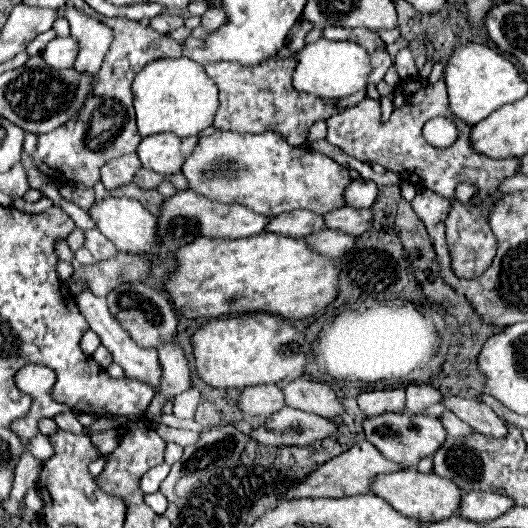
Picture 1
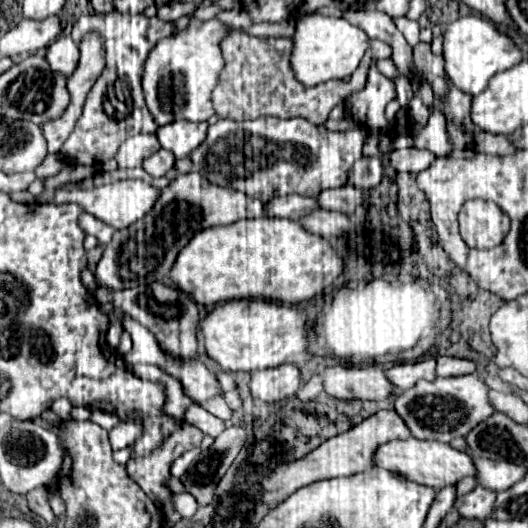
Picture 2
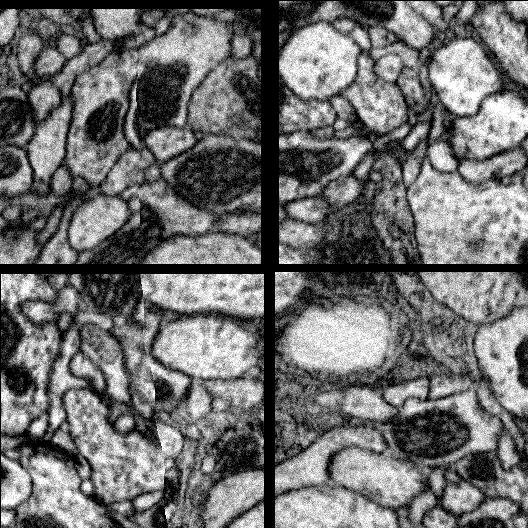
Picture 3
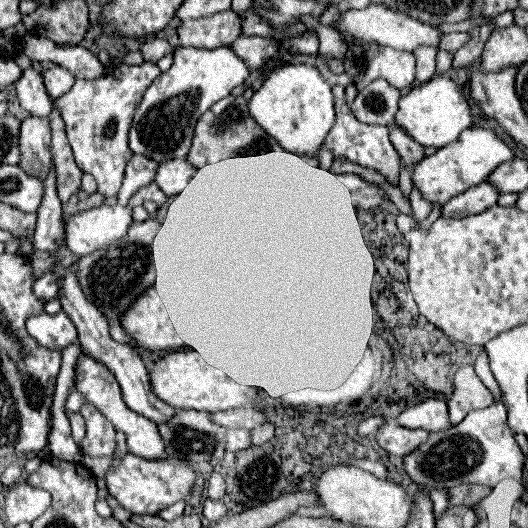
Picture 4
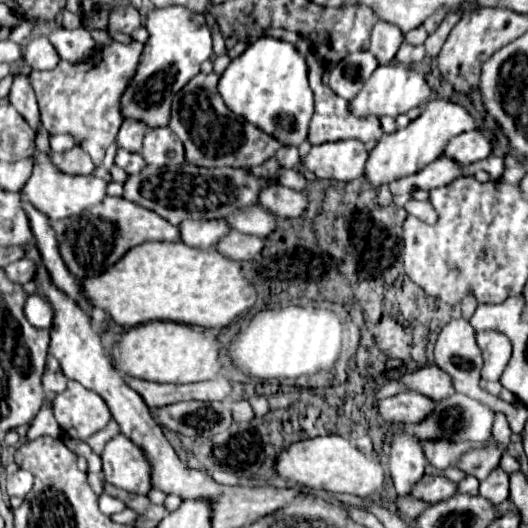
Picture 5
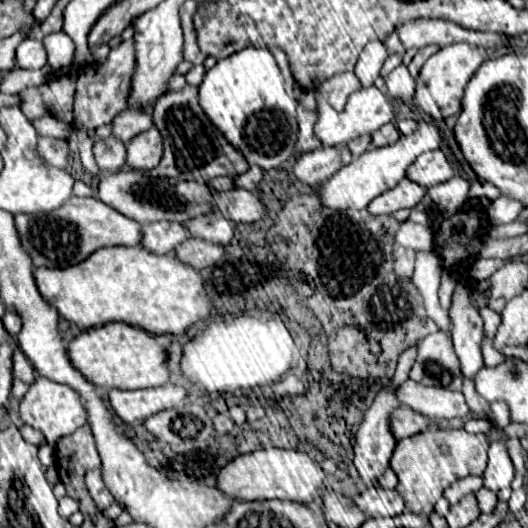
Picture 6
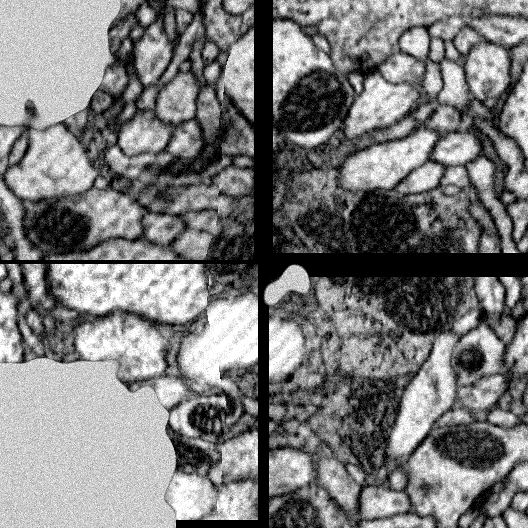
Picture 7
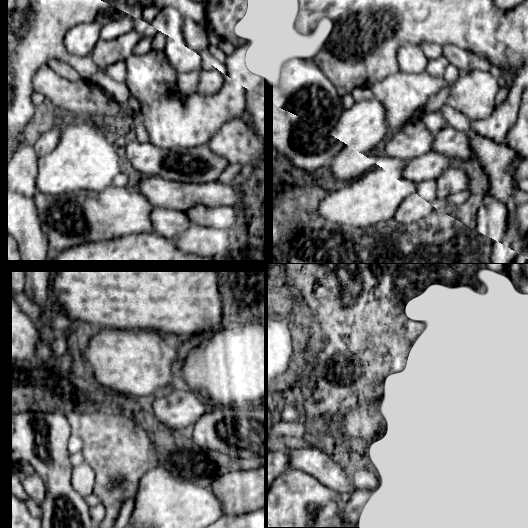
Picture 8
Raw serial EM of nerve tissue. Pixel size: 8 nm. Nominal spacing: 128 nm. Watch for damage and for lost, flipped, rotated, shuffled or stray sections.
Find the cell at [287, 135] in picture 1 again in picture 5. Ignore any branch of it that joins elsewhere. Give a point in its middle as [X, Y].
[214, 137]

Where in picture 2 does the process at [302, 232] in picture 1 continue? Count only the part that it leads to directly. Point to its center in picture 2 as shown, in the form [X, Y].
[295, 207]

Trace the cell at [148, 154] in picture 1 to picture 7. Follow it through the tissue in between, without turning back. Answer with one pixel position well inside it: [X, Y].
[187, 141]

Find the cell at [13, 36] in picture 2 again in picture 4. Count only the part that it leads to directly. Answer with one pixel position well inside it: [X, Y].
[58, 80]

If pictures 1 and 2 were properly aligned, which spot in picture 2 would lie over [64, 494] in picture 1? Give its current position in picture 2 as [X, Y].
[99, 487]

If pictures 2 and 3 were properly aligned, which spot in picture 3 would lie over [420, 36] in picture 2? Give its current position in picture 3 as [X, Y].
[426, 51]

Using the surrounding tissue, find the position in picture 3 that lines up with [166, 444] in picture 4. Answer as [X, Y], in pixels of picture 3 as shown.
[150, 433]

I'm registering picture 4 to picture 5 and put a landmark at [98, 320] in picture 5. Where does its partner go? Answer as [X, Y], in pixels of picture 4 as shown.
[111, 345]

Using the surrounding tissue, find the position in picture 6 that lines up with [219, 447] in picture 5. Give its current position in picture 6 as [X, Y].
[187, 454]

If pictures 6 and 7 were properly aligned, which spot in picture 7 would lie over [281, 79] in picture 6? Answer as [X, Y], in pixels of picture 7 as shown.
[323, 51]

